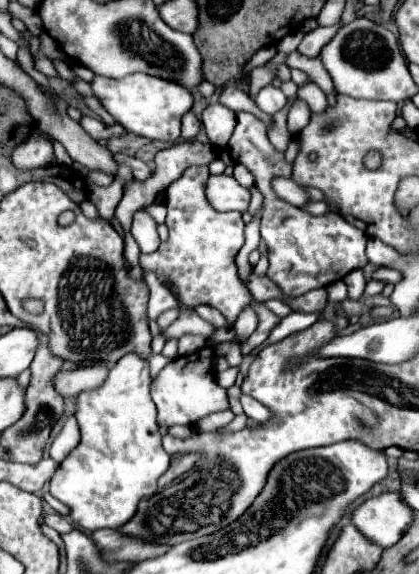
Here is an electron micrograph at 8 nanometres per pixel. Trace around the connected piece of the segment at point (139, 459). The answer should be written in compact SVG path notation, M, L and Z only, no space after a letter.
M127 354L109 370L109 376L99 388L81 392L75 398L75 418L81 430L81 442L61 462L55 478L49 482L49 492L71 508L69 516L85 530L93 532L99 528L121 528L137 512L139 500L157 492L157 480L169 468L169 456L161 446L163 436L159 432L157 410L151 402L149 386L149 362L137 354Z

